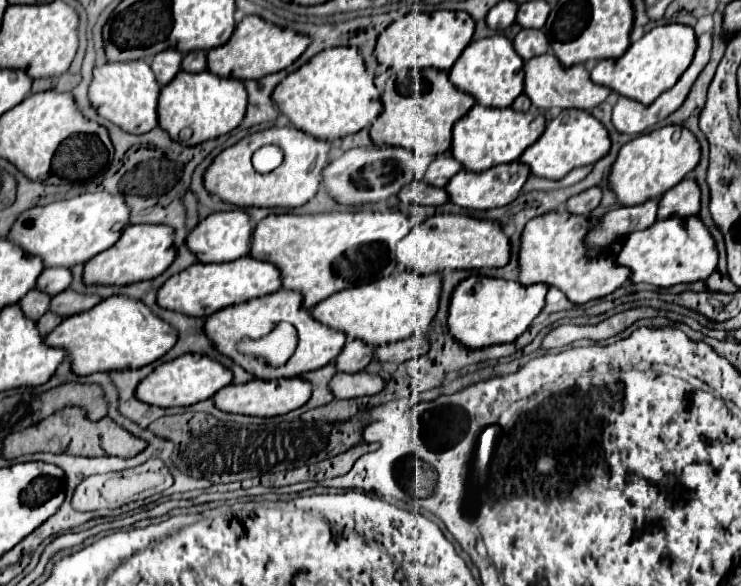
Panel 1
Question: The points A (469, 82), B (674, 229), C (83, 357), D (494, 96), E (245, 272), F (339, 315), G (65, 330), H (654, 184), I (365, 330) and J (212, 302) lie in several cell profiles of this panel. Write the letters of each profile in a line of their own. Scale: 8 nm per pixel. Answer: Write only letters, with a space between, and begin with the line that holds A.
A D
B
C G
E J
F I
H

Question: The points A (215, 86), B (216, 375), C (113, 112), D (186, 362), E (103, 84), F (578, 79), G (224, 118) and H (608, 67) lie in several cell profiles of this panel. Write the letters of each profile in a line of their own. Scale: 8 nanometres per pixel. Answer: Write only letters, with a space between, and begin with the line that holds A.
A G
B D
C E
F
H

